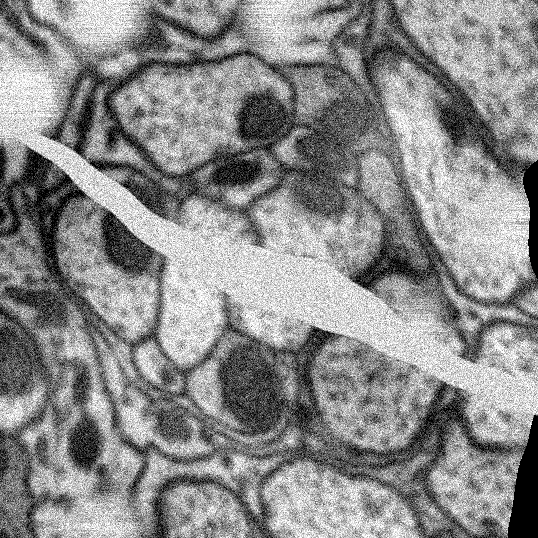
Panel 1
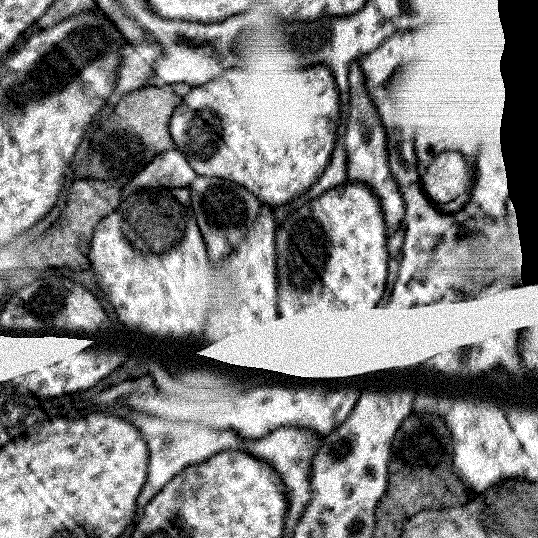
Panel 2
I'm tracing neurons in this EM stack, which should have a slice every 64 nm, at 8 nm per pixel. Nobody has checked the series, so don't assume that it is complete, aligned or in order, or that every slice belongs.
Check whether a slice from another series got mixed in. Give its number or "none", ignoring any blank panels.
none

